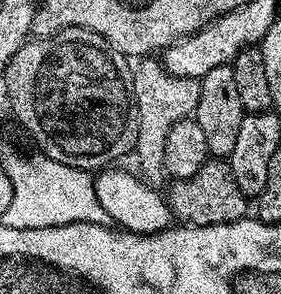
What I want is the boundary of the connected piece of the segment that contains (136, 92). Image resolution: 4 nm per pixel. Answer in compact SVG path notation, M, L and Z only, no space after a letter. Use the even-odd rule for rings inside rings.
M147 57L129 79L129 86L135 104L135 120L139 141L139 149L133 153L133 159L139 162L142 178L148 184L159 185L165 179L165 172L159 167L159 161L164 157L165 137L169 137L169 129L177 125L177 121L192 118L197 109L197 101L201 97L198 79L170 75L162 62Z

